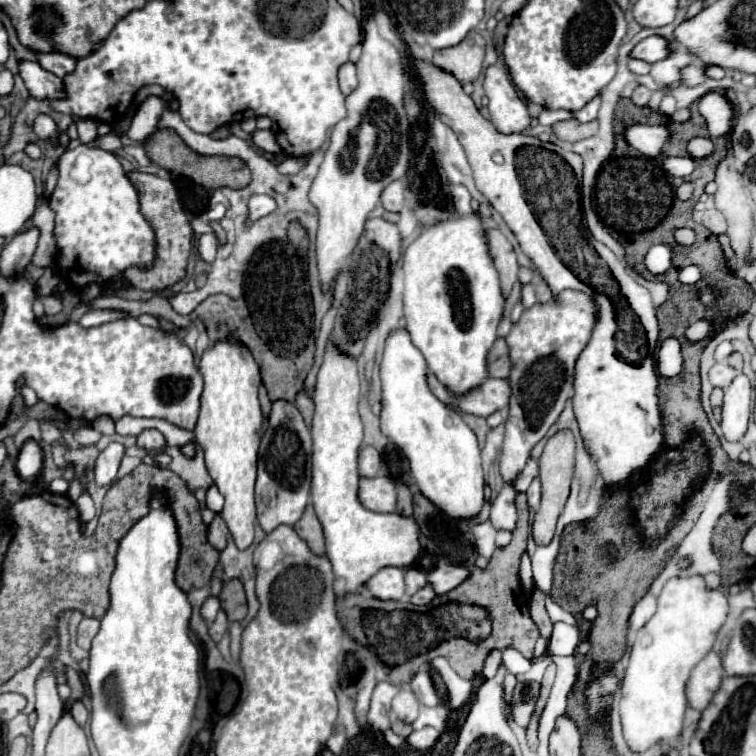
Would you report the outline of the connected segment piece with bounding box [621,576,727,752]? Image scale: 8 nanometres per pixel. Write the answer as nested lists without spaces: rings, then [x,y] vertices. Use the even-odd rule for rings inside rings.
[[[677,576],[665,582],[657,612],[637,632],[621,688],[621,722],[631,750],[643,752],[663,740],[673,744],[683,726],[687,708],[685,682],[691,668],[713,648],[727,616],[727,596],[711,590],[703,576]]]

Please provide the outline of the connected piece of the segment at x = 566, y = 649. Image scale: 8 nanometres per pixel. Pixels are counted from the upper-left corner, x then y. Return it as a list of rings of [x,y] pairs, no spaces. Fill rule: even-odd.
[[[557,622],[553,626],[553,636],[551,636],[547,654],[549,656],[571,656],[581,640],[582,638],[577,626]]]

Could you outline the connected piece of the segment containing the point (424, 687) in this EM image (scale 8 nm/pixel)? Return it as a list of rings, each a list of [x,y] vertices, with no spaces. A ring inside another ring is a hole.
[[[419,670],[413,680],[411,680],[411,690],[415,692],[417,700],[423,704],[423,706],[437,706],[441,704],[441,698],[437,696],[435,692],[435,686],[431,682],[431,676],[427,670]]]

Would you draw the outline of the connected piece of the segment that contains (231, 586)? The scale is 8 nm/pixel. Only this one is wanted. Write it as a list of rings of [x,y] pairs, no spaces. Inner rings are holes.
[[[233,578],[233,580],[223,582],[219,600],[221,600],[221,608],[225,610],[225,614],[231,622],[245,618],[247,602],[245,602],[245,592],[243,592],[243,586],[239,580]]]

